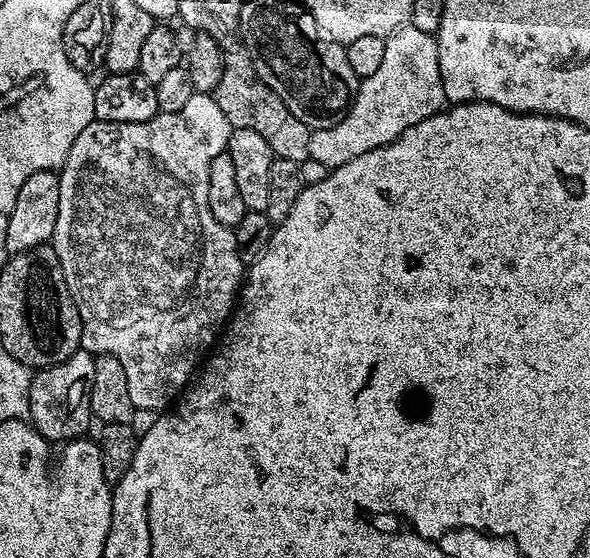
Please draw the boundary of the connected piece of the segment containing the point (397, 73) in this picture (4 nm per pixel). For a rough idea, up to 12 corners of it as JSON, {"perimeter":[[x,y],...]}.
{"perimeter":[[405,24],[383,39],[309,159],[335,168],[440,113],[439,44]]}

